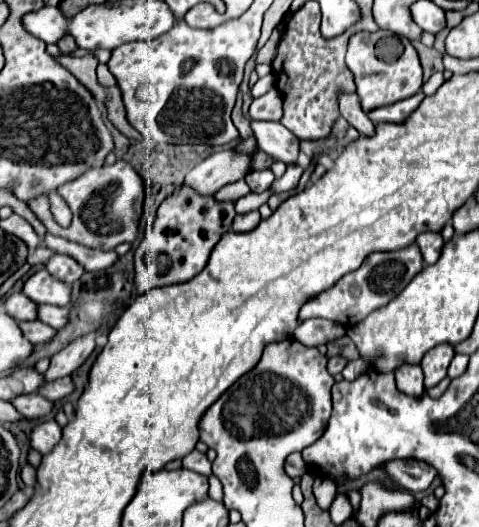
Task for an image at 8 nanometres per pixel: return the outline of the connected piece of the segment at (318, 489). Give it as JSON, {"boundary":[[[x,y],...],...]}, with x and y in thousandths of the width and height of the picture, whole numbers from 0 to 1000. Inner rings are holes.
{"boundary":[[[668,901],[660,905],[660,913],[656,913],[656,943],[660,943],[660,954],[664,954],[668,966],[685,970],[693,951],[701,947],[701,935],[706,935],[706,928],[701,928],[697,913],[689,913],[685,905],[668,905]]]}

